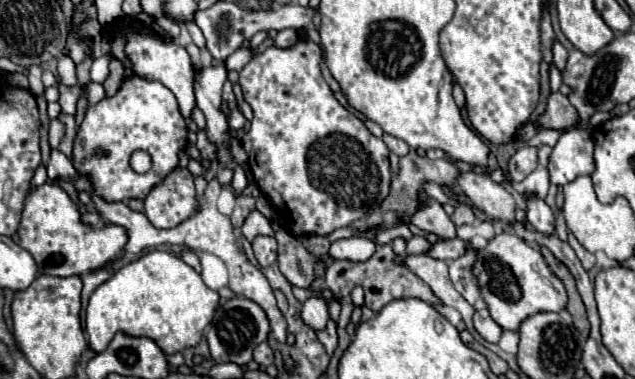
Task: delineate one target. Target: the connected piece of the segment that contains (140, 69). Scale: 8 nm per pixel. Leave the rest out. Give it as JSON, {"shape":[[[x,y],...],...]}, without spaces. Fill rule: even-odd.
{"shape":[[[129,33],[129,43],[127,43],[129,51],[127,51],[127,57],[133,61],[133,73],[135,75],[141,75],[145,79],[155,79],[155,81],[161,81],[165,87],[169,87],[173,91],[173,95],[177,97],[179,101],[179,107],[181,107],[181,113],[183,117],[187,119],[187,128],[189,131],[198,133],[199,129],[205,129],[207,127],[207,121],[205,121],[205,115],[199,107],[195,107],[195,93],[193,93],[193,65],[191,65],[191,59],[189,59],[189,53],[177,45],[175,41],[171,39],[165,39],[165,37],[159,37],[159,35],[141,35],[141,33]]]}

